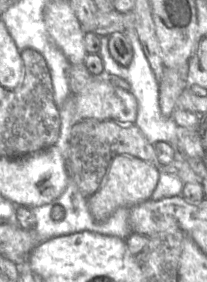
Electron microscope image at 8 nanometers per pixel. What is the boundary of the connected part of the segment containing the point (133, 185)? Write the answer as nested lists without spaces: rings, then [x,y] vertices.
[[[128,154],[116,156],[112,160],[100,188],[88,198],[88,208],[92,217],[98,221],[104,221],[120,207],[132,207],[151,199],[159,175],[160,171],[156,167],[142,159]]]

